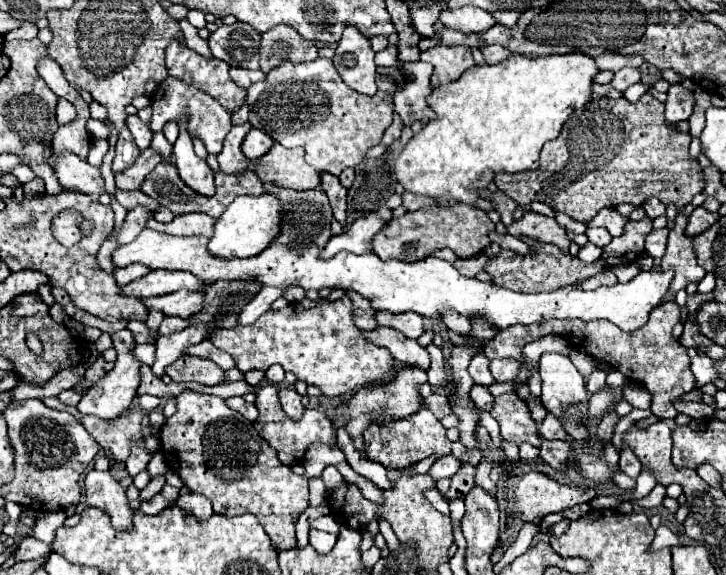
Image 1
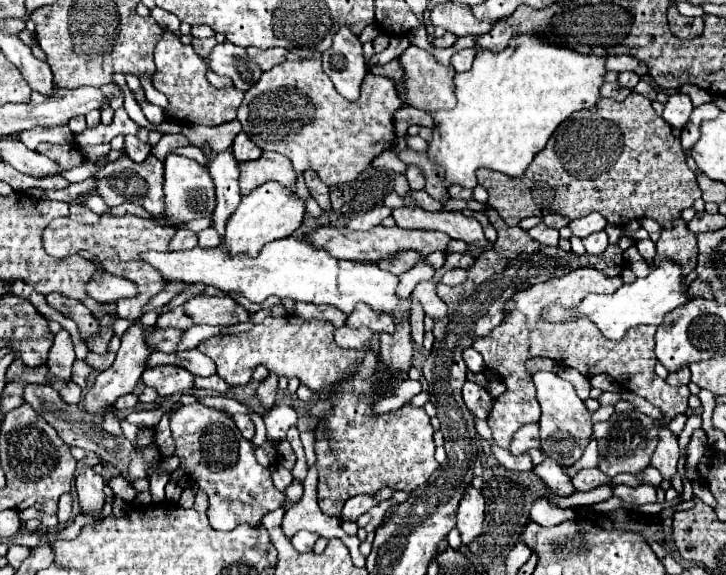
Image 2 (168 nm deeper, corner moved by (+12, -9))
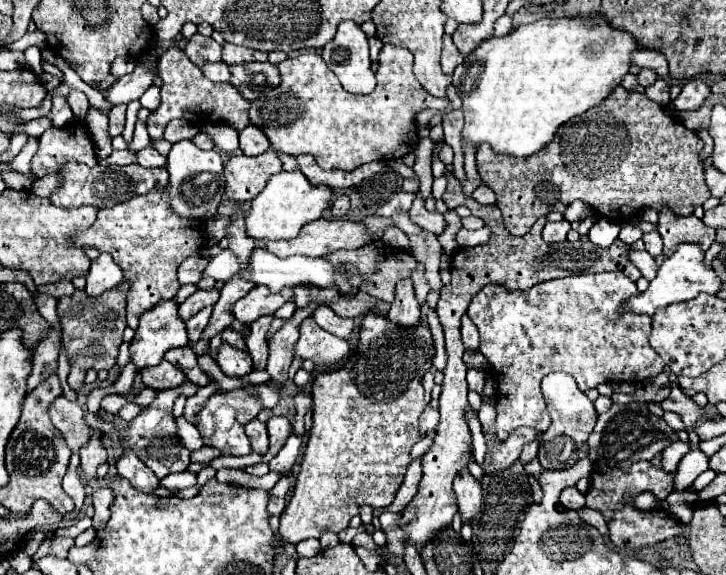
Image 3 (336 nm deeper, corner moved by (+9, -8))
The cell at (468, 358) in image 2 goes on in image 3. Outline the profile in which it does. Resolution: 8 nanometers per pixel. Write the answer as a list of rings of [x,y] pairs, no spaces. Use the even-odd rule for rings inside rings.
[[[463,316],[461,338],[463,338],[463,346],[465,346],[465,350],[477,352],[477,346],[479,346],[479,334],[477,334],[477,328],[475,328],[475,324],[471,322],[469,316]]]

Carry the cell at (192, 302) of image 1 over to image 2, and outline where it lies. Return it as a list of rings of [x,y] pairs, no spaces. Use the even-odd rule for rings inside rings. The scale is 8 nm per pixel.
[[[198,295],[184,303],[184,309],[192,317],[196,325],[232,325],[236,323],[246,323],[250,321],[250,313],[238,305],[232,297],[208,297],[208,295]]]

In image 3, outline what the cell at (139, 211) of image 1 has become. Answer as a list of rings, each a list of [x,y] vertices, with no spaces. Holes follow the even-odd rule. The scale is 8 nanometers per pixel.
[[[167,190],[163,192],[149,192],[147,196],[135,196],[123,204],[115,204],[111,208],[103,208],[97,214],[97,220],[91,228],[77,232],[71,242],[77,248],[95,248],[99,252],[109,252],[113,256],[113,260],[123,268],[125,280],[131,282],[131,290],[127,292],[127,324],[129,328],[137,328],[139,324],[139,316],[145,314],[147,310],[151,310],[153,306],[157,306],[163,300],[171,300],[175,298],[177,290],[179,290],[179,282],[177,282],[177,268],[179,264],[191,256],[193,252],[197,252],[205,240],[205,224],[199,220],[187,220],[181,216],[175,216],[169,208],[167,208]]]

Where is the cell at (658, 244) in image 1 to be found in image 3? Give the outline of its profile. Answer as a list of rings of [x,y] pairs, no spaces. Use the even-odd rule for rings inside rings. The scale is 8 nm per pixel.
[[[659,232],[643,234],[643,242],[645,242],[645,250],[647,250],[653,258],[657,258],[657,256],[661,254],[663,244],[661,244],[661,236],[659,236]]]

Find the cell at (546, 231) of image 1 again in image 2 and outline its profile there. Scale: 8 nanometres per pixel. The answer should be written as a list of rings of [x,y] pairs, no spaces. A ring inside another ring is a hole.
[[[542,223],[542,225],[532,227],[528,233],[530,233],[530,237],[536,239],[538,243],[552,245],[552,247],[558,245],[558,237],[560,237],[560,235],[558,235],[558,229],[554,229],[554,227],[546,227],[546,225]]]

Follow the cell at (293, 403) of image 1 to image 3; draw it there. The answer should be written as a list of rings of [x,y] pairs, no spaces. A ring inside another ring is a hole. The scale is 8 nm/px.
[[[273,416],[267,422],[267,430],[269,430],[269,450],[262,457],[261,462],[269,463],[269,460],[283,448],[283,444],[287,442],[289,434],[291,434],[291,420],[287,416]]]

